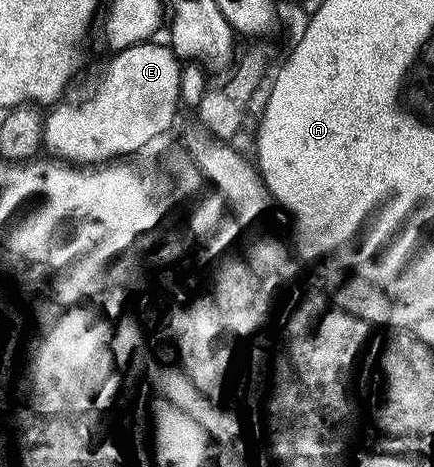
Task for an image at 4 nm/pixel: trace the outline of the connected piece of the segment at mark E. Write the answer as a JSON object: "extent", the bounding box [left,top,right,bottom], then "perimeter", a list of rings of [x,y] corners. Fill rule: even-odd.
{"extent":[41,43,183,167],"perimeter":[[[138,43],[127,47],[126,49],[116,50],[112,54],[113,58],[105,65],[105,70],[97,77],[97,86],[93,89],[93,94],[86,99],[85,102],[81,101],[69,101],[70,99],[62,100],[60,103],[52,106],[44,114],[43,124],[41,126],[41,140],[43,142],[44,152],[48,154],[50,158],[56,159],[62,163],[72,163],[77,167],[88,167],[90,165],[96,165],[104,162],[106,159],[116,158],[118,155],[129,155],[125,153],[137,153],[144,145],[149,145],[156,139],[160,133],[165,133],[173,125],[173,116],[176,115],[177,109],[179,110],[180,102],[180,75],[183,68],[182,62],[179,60],[176,53],[168,44],[165,45],[153,45],[154,43]]]}

